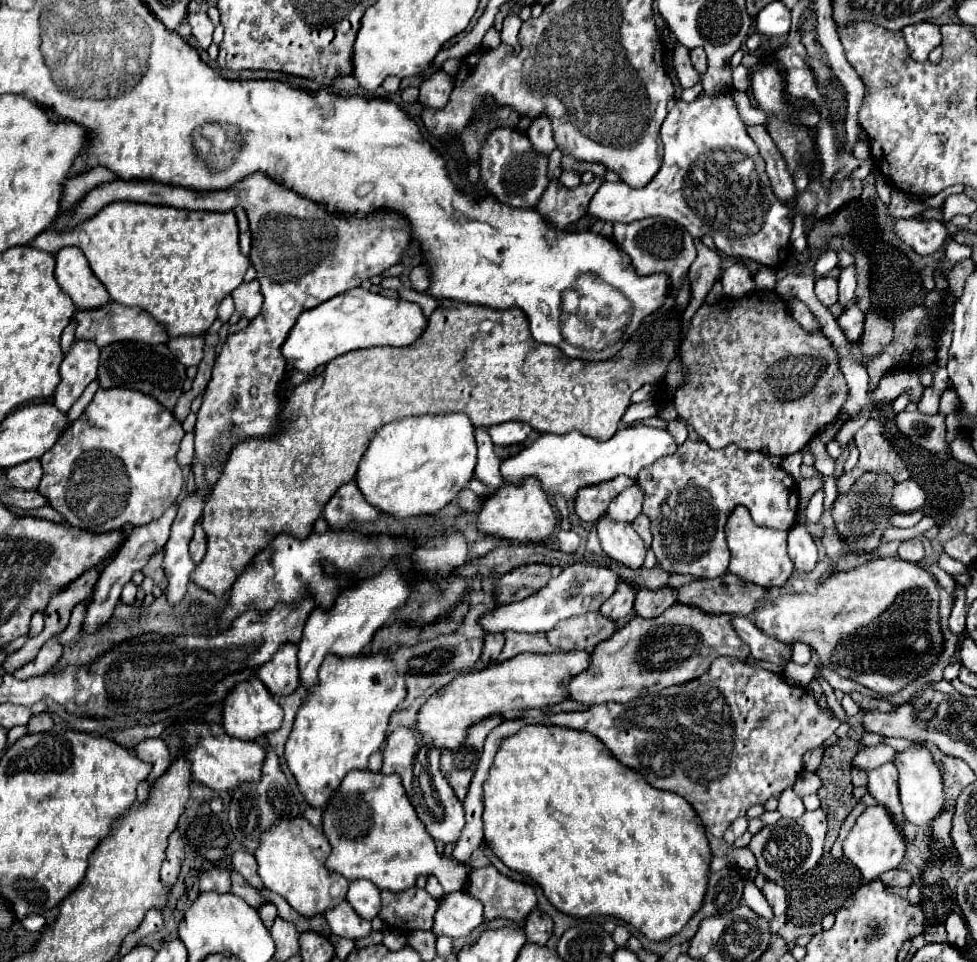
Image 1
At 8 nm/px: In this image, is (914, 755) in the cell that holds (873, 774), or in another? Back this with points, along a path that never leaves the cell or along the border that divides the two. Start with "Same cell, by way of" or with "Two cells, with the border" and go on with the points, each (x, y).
Two cells, with the border (893, 763), (896, 766), (896, 769), (899, 773), (899, 798), (900, 803), (902, 804), (903, 816), (905, 821)

